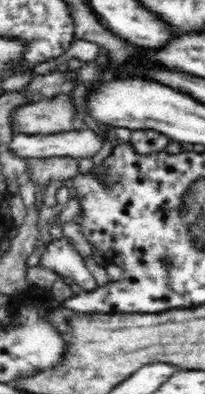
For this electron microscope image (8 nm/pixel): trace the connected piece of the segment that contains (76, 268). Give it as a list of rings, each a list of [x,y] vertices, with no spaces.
[[[68,235],[52,240],[44,247],[39,265],[54,271],[60,277],[72,279],[75,288],[80,292],[87,293],[97,288],[96,280],[86,267],[84,258],[78,254]]]

